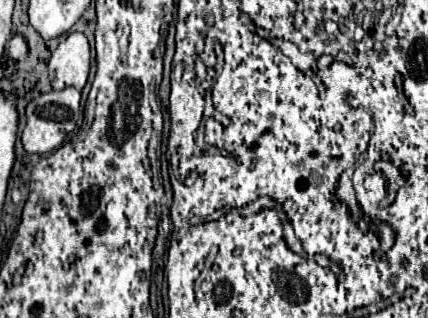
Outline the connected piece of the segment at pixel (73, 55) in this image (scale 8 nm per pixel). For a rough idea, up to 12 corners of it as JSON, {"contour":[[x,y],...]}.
{"contour":[[71,32],[49,60],[53,90],[83,90],[91,54],[85,34]]}

